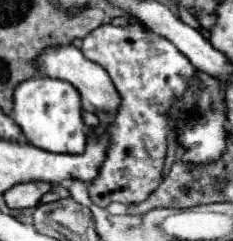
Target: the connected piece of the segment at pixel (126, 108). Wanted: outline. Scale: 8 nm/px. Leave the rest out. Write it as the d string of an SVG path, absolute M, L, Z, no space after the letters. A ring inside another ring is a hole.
M139 22L127 26L103 24L83 38L81 50L85 58L107 70L121 96L115 120L107 128L111 148L99 176L89 184L89 196L101 208L111 202L121 202L125 206L139 204L161 184L169 134L167 110L173 106L175 98L185 92L195 68L167 38L155 34Z

